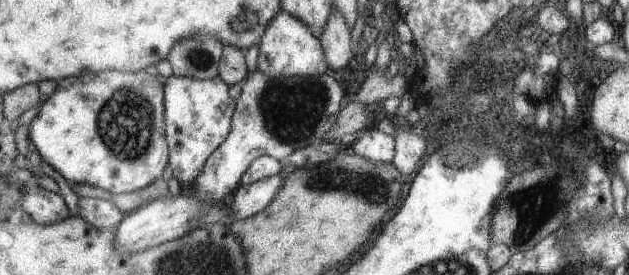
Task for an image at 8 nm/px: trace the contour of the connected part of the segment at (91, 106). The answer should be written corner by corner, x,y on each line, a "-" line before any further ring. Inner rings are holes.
145,69
135,74
123,72
87,72
58,81
57,92
49,97
31,123
31,139
43,160
52,165
70,183
99,186
113,194
130,193
159,179
171,148
165,140
163,122
163,83

